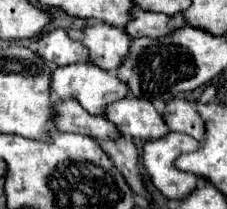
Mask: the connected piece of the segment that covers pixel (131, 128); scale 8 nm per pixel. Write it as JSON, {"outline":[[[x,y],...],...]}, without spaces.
{"outline":[[[122,98],[106,106],[104,116],[128,138],[162,138],[168,134],[168,126],[154,110],[150,102],[138,98]]]}

